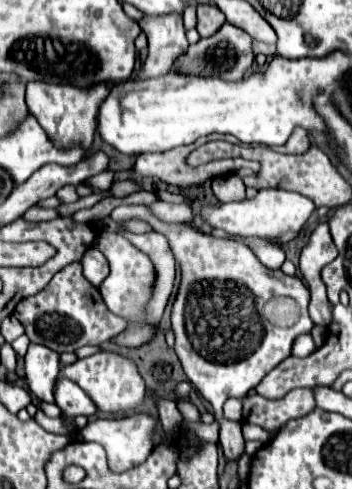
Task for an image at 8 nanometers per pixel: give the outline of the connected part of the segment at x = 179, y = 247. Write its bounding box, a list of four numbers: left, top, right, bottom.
[111,204,313,462]

